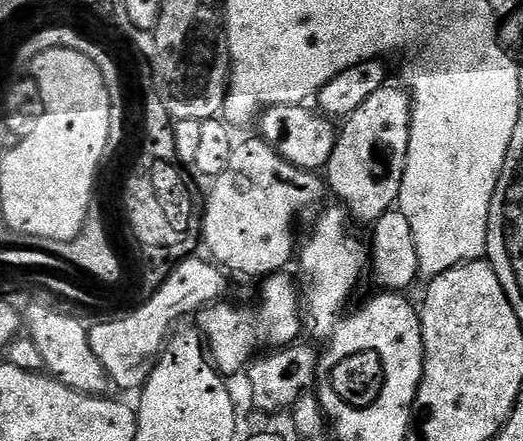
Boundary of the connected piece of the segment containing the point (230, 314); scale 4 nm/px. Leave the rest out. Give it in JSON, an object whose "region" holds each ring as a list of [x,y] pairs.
{"region":[[[281,271],[263,278],[264,302],[257,309],[217,303],[199,311],[198,328],[210,350],[211,360],[221,374],[243,374],[261,350],[275,351],[295,342],[292,340],[300,333],[300,317],[302,321],[302,293],[297,282],[295,285],[288,275]]]}

